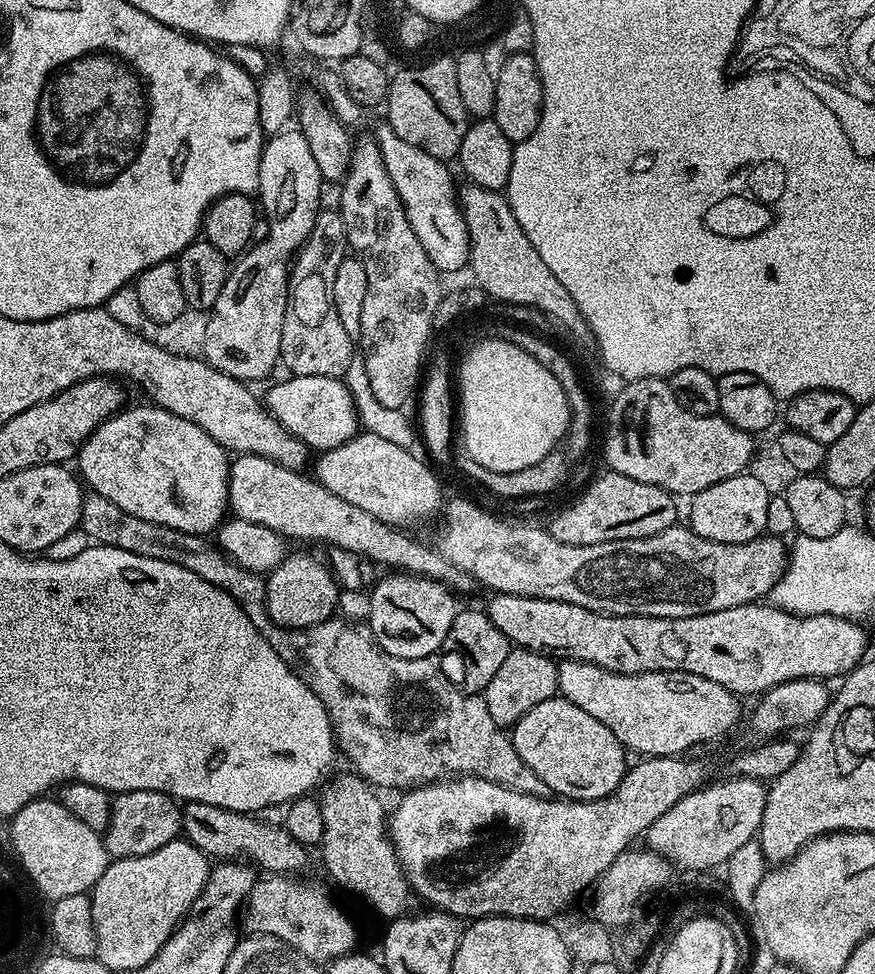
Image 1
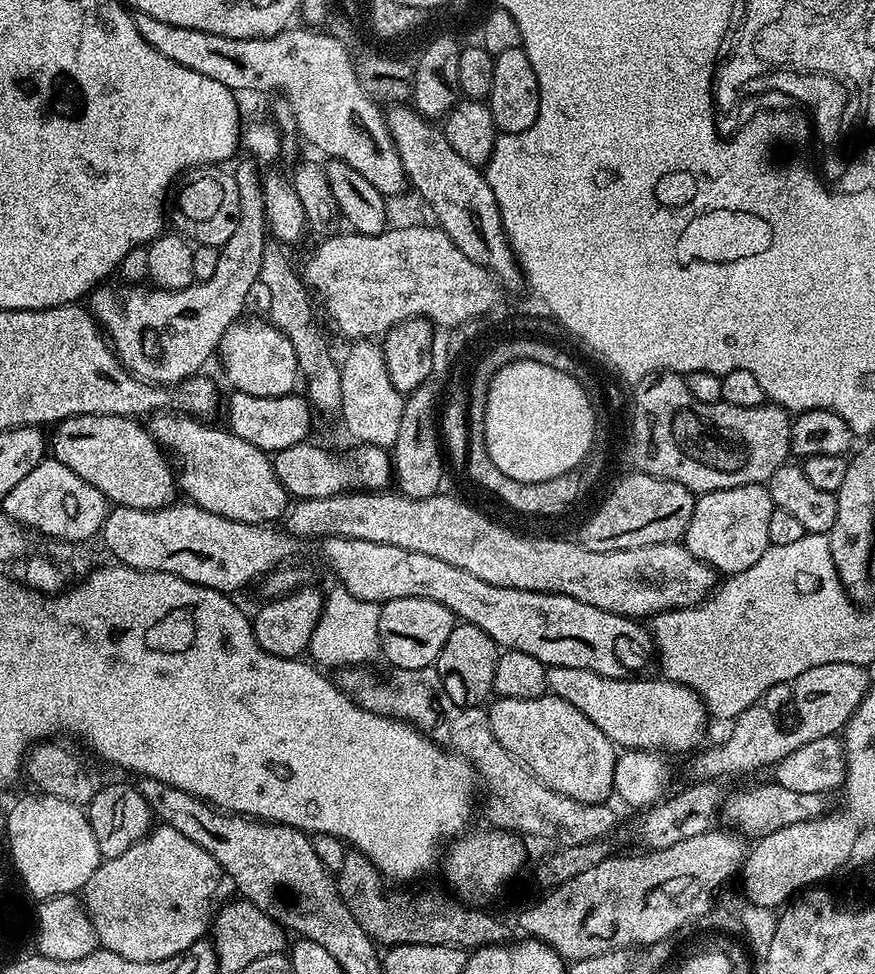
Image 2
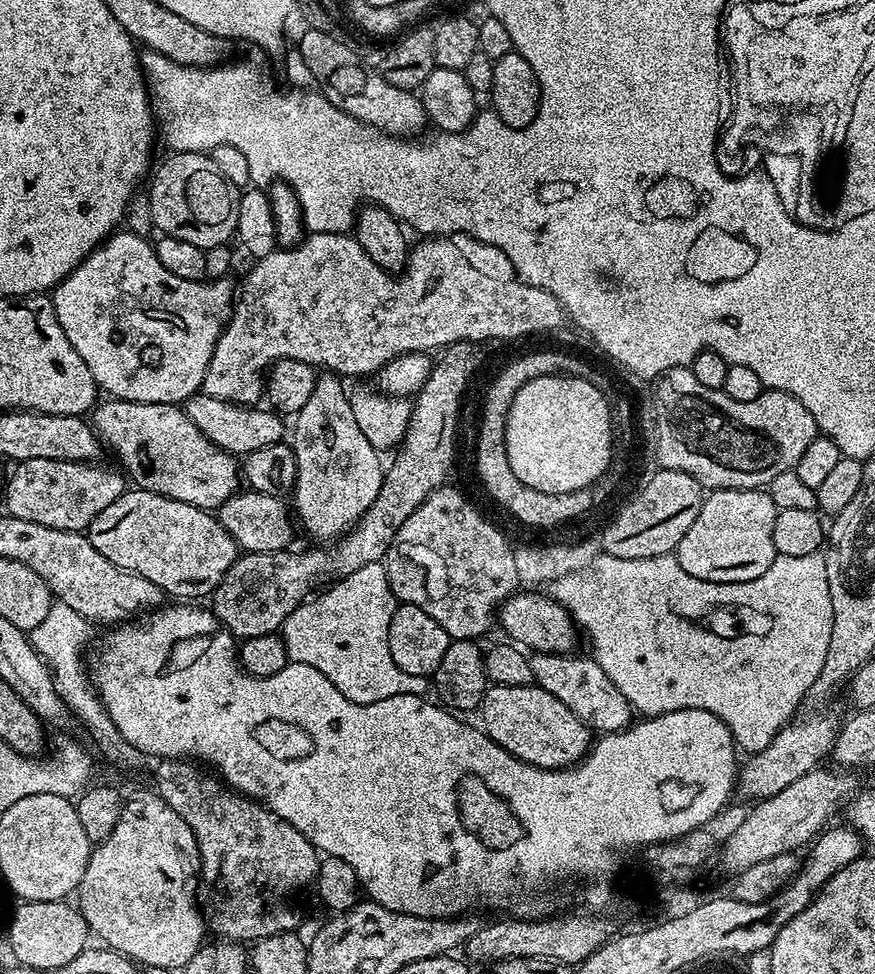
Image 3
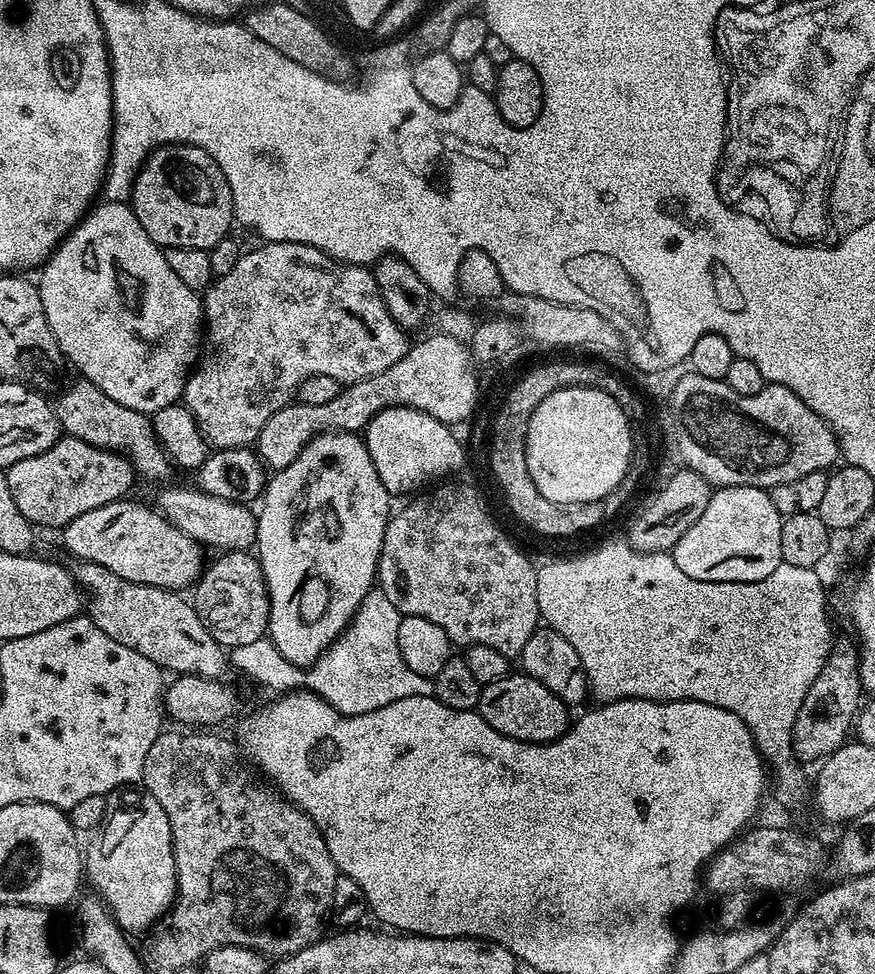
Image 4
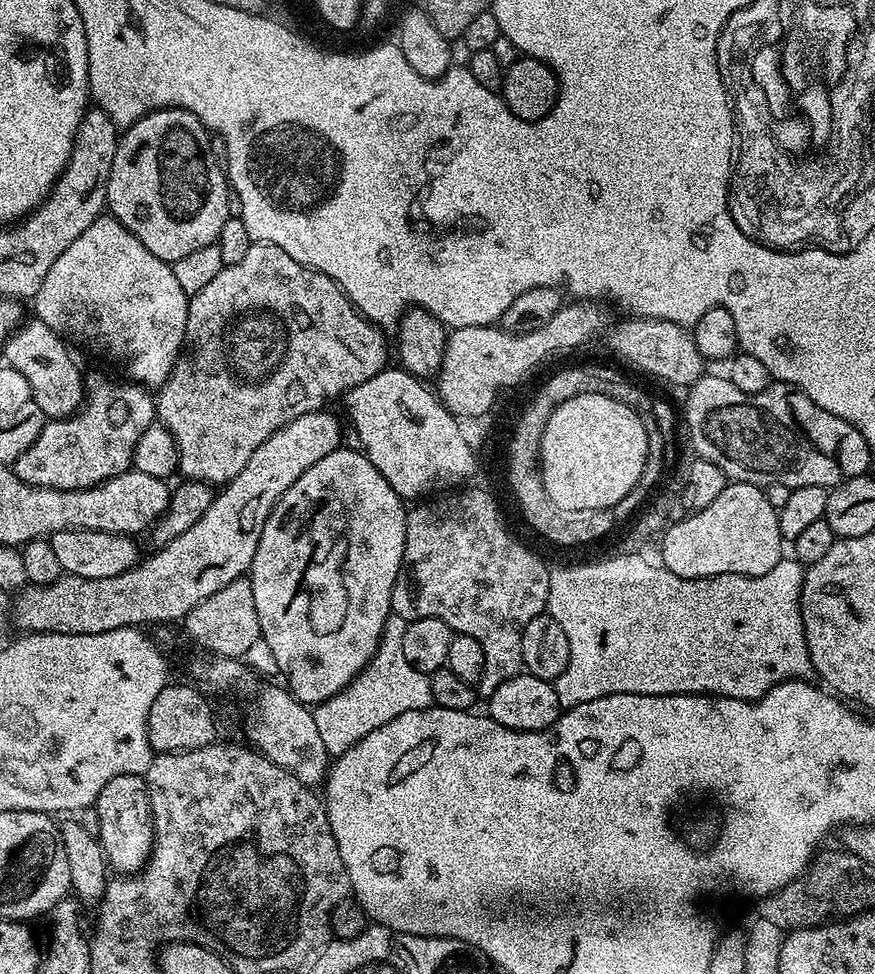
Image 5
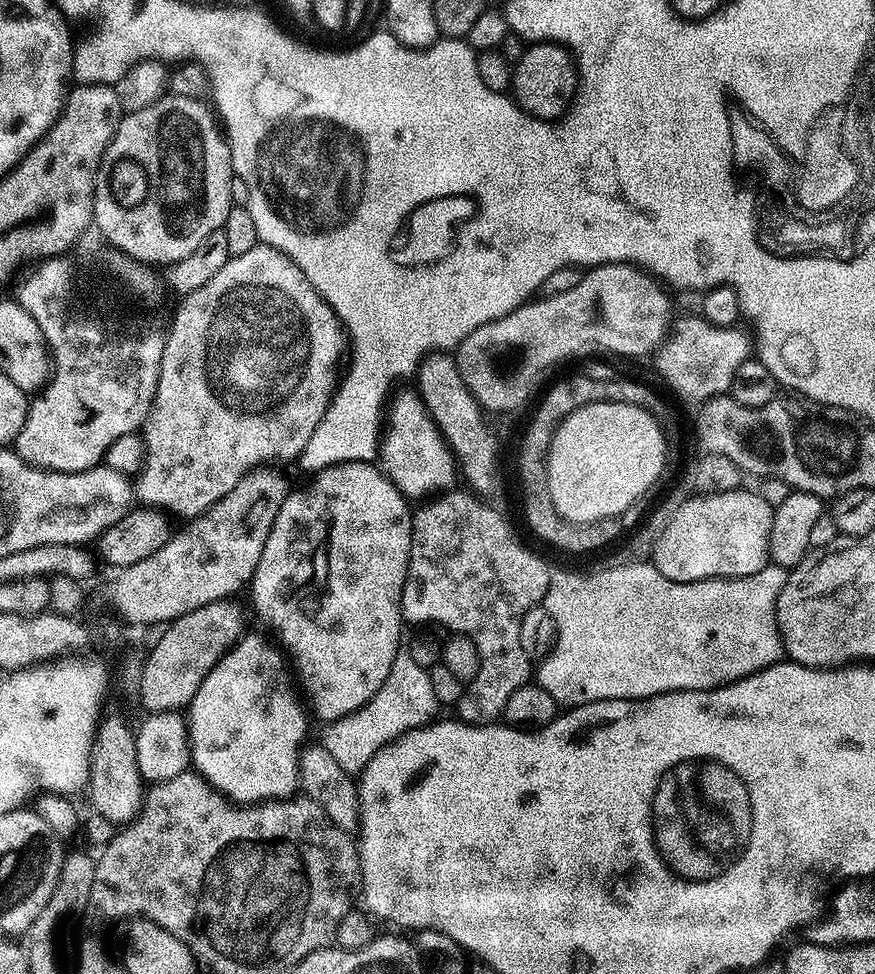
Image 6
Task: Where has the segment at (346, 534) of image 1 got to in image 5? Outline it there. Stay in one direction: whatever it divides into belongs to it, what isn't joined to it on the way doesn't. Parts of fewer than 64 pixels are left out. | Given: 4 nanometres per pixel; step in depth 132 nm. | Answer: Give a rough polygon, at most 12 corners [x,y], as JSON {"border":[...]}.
{"border":[[29,319],[2,349],[46,418],[75,416],[84,376],[60,333]]}

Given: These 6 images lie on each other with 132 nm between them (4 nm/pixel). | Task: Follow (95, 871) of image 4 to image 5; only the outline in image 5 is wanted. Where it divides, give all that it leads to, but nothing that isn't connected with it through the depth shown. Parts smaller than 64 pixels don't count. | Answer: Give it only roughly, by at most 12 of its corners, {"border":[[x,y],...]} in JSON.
{"border":[[144,776],[98,794],[98,839],[120,874],[139,872],[156,843]]}

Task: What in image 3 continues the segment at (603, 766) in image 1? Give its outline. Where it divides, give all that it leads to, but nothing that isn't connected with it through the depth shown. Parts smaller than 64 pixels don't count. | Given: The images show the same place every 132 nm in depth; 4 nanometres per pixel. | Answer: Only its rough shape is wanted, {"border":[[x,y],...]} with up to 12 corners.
{"border":[[492,684],[479,723],[502,750],[570,768],[594,736],[554,694]]}

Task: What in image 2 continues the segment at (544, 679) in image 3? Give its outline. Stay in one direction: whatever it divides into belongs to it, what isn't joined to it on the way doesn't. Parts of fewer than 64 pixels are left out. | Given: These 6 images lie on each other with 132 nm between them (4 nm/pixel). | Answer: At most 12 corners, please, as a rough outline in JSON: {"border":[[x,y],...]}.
{"border":[[548,668],[620,750],[688,752],[704,701],[673,680]]}

